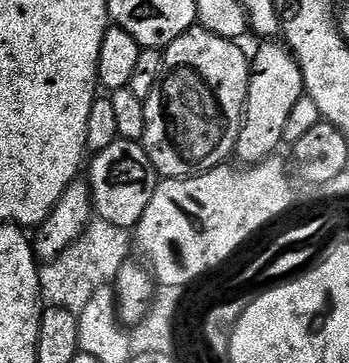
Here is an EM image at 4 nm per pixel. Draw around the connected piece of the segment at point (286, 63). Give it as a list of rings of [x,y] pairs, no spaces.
[[[274,41],[263,42],[266,44],[250,59],[250,84],[246,98],[246,112],[242,114],[242,128],[234,146],[234,155],[237,162],[242,165],[263,163],[264,160],[271,158],[277,152],[274,151],[277,147],[283,146],[284,124],[288,122],[288,117],[292,113],[293,107],[296,106],[296,101],[300,101],[300,97],[304,93],[302,74],[290,48],[281,42],[278,42],[279,44],[270,42]]]

